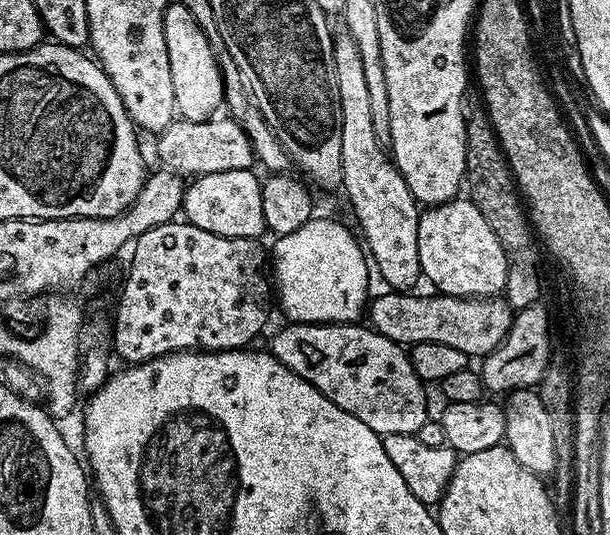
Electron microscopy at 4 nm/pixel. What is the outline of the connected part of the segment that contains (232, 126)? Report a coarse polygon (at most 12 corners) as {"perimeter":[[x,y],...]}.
{"perimeter":[[232,117],[178,118],[156,136],[160,166],[182,177],[250,170]]}

